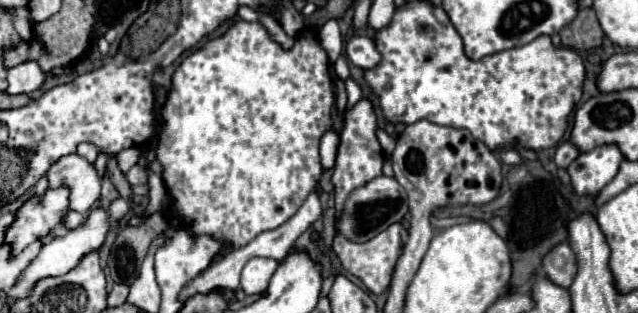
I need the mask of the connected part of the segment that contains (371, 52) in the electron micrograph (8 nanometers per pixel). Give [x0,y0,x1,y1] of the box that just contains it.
[346,35,382,69]

